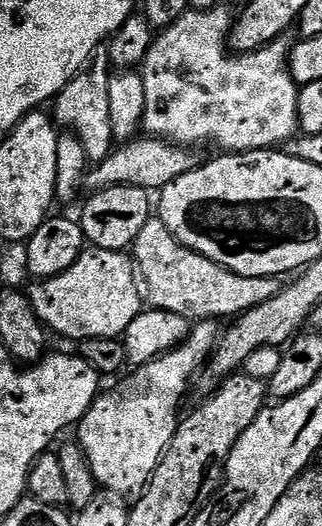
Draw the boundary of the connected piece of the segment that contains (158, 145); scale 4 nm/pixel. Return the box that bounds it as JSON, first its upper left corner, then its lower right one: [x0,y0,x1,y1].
[83,135,198,191]

